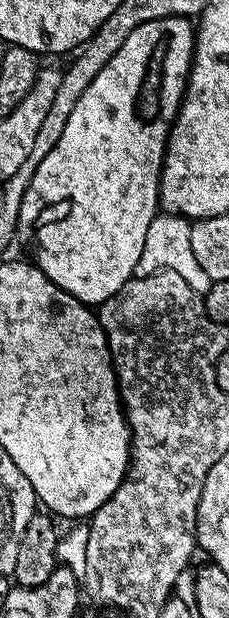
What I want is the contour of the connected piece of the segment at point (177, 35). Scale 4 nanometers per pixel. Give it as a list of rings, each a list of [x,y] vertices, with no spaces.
[[[165,17],[164,19],[152,19],[148,23],[140,23],[128,39],[112,55],[112,59],[104,68],[98,72],[96,79],[88,83],[88,91],[80,95],[79,102],[73,108],[64,126],[64,133],[56,143],[55,149],[49,151],[48,155],[40,162],[40,167],[32,176],[32,181],[28,183],[24,193],[23,202],[20,203],[20,219],[16,230],[17,240],[23,241],[28,248],[34,252],[32,256],[33,264],[38,266],[56,287],[68,291],[77,301],[83,301],[91,307],[101,307],[124,283],[128,283],[130,278],[135,276],[134,268],[136,263],[140,263],[140,251],[144,251],[144,239],[148,239],[148,227],[152,227],[152,219],[160,212],[160,202],[158,199],[158,184],[162,178],[162,161],[166,157],[166,143],[170,140],[170,129],[174,125],[174,120],[178,117],[178,109],[182,105],[182,98],[186,95],[186,86],[190,79],[190,66],[194,63],[194,42],[196,40],[196,25],[189,17]]]

